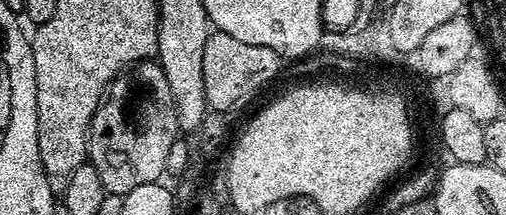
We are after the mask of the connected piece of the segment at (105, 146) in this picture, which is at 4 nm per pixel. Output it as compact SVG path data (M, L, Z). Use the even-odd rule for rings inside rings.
M143 61L123 70L98 104L90 122L88 161L100 173L107 193L123 196L166 175L168 153L179 138L172 85L168 85L168 77L157 61Z

